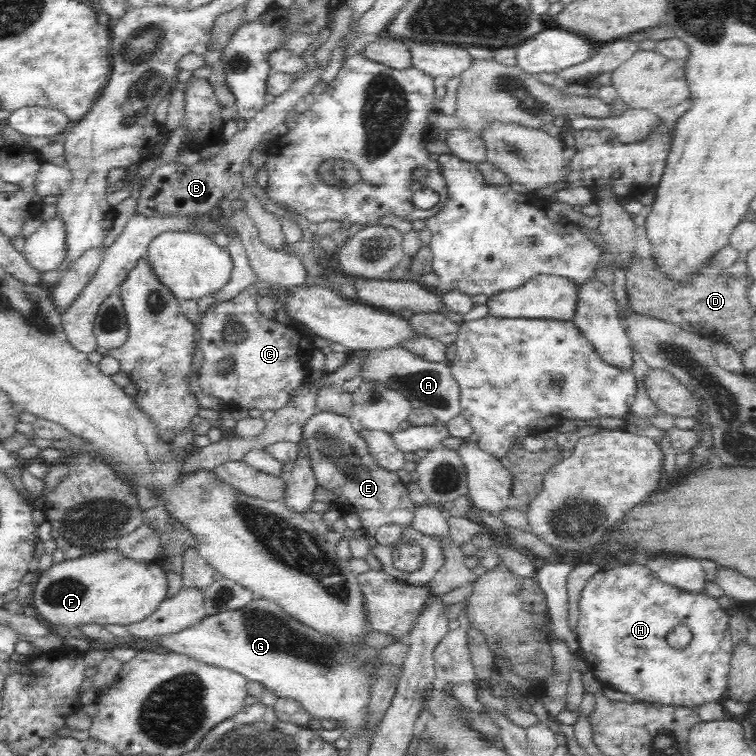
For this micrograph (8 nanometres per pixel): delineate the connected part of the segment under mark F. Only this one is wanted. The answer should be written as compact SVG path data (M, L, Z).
M114 549L54 563L42 571L29 600L39 620L45 624L128 626L156 612L166 598L166 590L166 573L156 562L143 563L124 558Z

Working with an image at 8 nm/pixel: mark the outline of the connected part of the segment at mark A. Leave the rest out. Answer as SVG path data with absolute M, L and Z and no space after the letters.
M403 346L367 351L361 377L364 381L380 382L400 392L406 396L413 408L427 409L440 426L448 425L450 420L456 419L461 414L460 387L448 363L428 362Z

